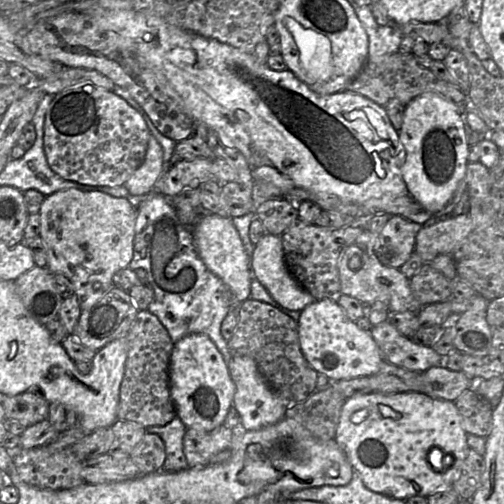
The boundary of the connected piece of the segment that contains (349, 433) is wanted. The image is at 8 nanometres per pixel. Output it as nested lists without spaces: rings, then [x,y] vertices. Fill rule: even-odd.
[[[414,391],[394,394],[373,392],[346,399],[341,409],[334,439],[343,450],[354,471],[361,476],[366,488],[403,500],[413,496],[428,497],[436,491],[453,487],[453,483],[461,475],[470,449],[467,443],[467,433],[462,427],[462,418],[455,402],[432,398]],[[380,405],[391,407],[400,414],[400,418],[386,418],[380,412]],[[439,451],[453,451],[455,453],[454,464],[445,467],[444,459],[442,463],[436,463],[435,453]]]

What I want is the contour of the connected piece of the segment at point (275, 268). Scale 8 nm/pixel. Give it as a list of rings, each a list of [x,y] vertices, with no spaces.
[[[265,234],[255,244],[251,257],[251,271],[253,279],[257,278],[283,308],[301,311],[316,301],[288,271],[282,238],[279,235]]]

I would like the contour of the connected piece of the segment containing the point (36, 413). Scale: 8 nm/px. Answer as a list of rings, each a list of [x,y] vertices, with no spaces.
[[[38,390],[7,396],[3,406],[9,419],[18,420],[27,427],[48,418],[49,402]]]

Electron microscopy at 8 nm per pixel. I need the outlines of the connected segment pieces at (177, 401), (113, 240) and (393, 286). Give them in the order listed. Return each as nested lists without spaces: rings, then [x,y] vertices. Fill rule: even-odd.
[[[188,334],[174,343],[170,355],[169,386],[176,415],[188,428],[213,430],[221,426],[233,404],[235,384],[227,362],[206,334]]]
[[[64,189],[56,191],[45,199],[39,210],[40,234],[48,255],[47,268],[53,274],[62,274],[72,283],[74,294],[82,310],[95,305],[114,287],[113,277],[121,269],[129,267],[133,258],[135,224],[138,208],[124,197],[113,197],[99,191]]]
[[[364,228],[356,241],[342,250],[338,260],[341,293],[354,297],[364,304],[363,316],[372,326],[387,321],[391,313],[418,312],[421,309],[411,292],[409,279],[399,268],[384,266],[379,261],[376,255],[376,237],[377,235]],[[355,254],[361,257],[362,265],[353,271],[348,267],[348,261]]]

